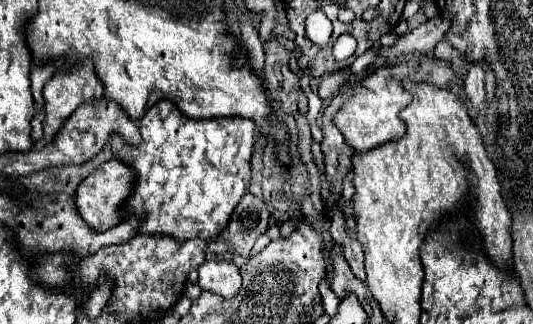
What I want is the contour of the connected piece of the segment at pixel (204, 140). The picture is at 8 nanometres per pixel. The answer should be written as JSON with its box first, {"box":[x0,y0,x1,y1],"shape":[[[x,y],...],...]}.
{"box":[110,100,256,240],"shape":[[[160,100],[138,120],[138,126],[142,132],[140,146],[130,146],[118,136],[110,138],[114,158],[130,166],[136,174],[134,190],[122,206],[122,220],[140,216],[138,234],[164,234],[176,240],[214,240],[226,228],[232,210],[246,194],[256,124],[244,118],[190,120],[180,114],[180,110],[170,100]]]}

